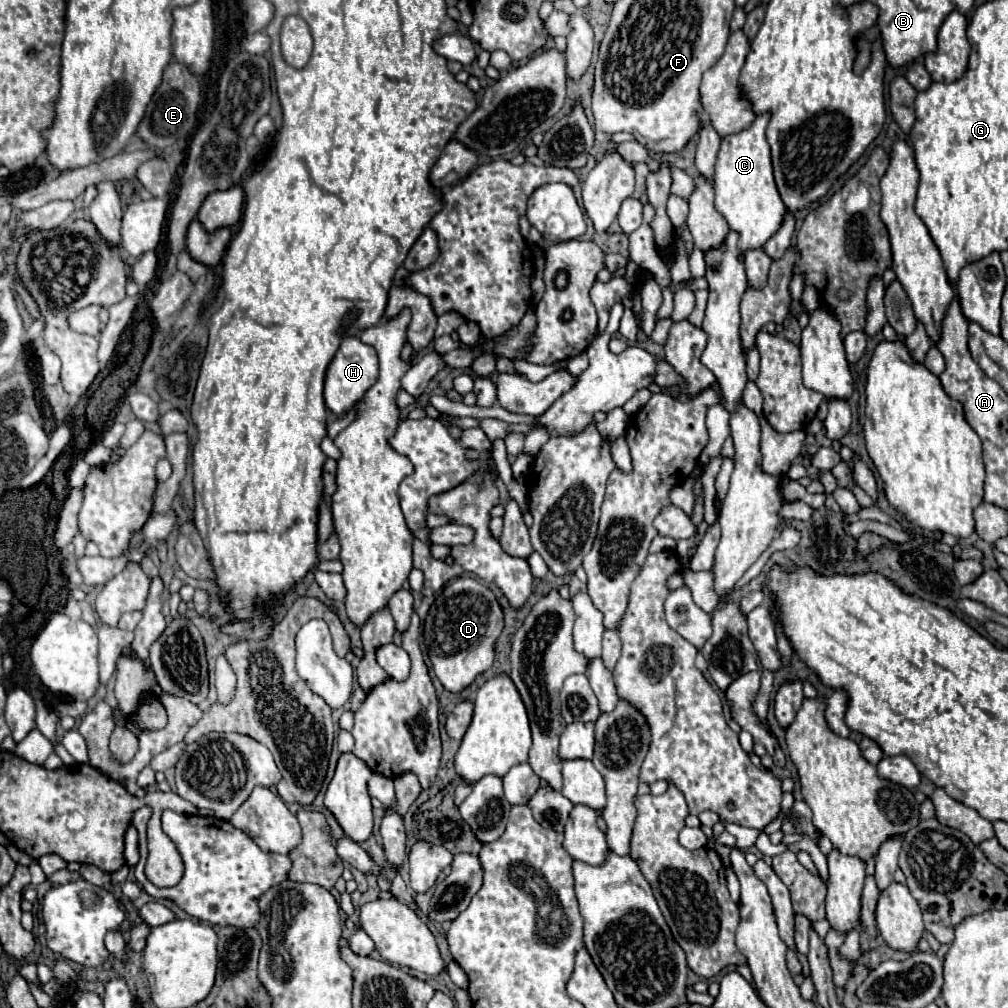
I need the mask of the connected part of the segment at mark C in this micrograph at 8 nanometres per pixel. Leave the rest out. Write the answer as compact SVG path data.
M769 113L759 115L749 129L725 137L715 163L715 209L725 217L729 227L739 233L739 251L761 249L767 239L779 231L787 213L773 181L771 149L765 137L767 123Z

